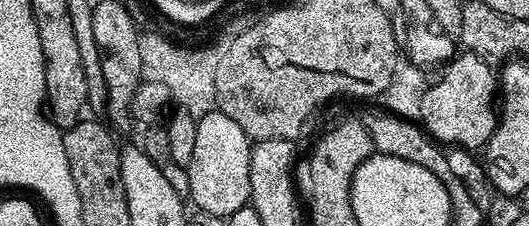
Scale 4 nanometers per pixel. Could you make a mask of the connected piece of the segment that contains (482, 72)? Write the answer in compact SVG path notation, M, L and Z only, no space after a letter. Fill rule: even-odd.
M461 52L440 71L441 79L437 83L433 82L425 92L425 102L419 117L424 129L438 143L449 142L447 144L450 147L464 147L470 152L477 152L488 142L499 121L499 94L497 98L497 78L493 75L493 70L494 67L479 56Z

